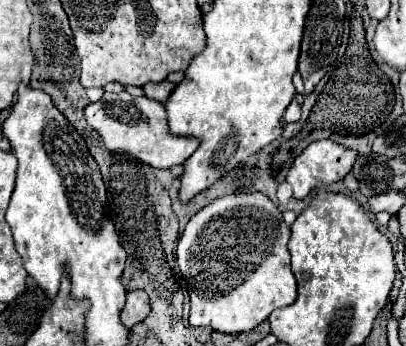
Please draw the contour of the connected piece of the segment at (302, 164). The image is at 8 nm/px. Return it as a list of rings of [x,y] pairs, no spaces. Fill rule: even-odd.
[[[315,141],[311,143],[291,165],[289,173],[287,173],[287,181],[293,187],[293,197],[295,199],[305,199],[313,189],[317,187],[325,187],[331,185],[335,181],[341,181],[347,173],[351,173],[353,163],[357,159],[357,153],[351,149],[345,149],[337,143],[331,141]]]

